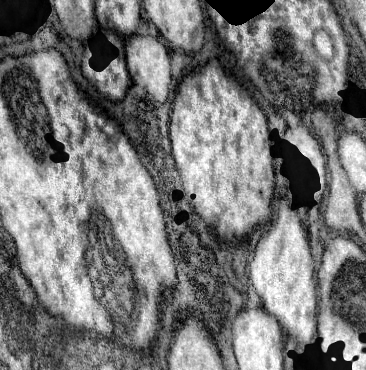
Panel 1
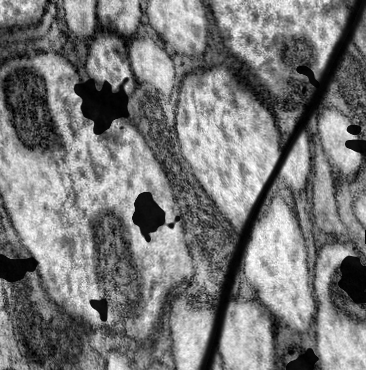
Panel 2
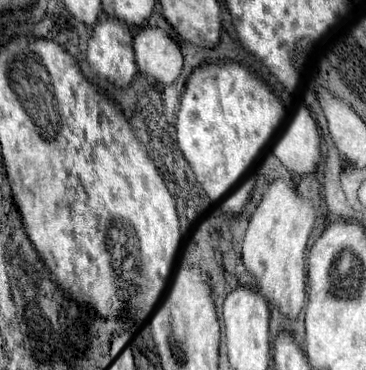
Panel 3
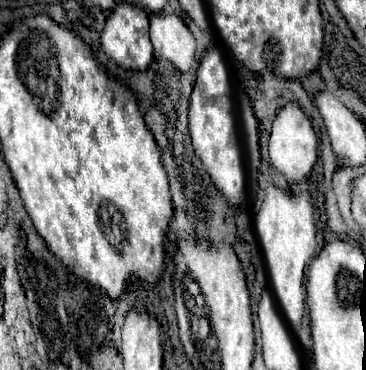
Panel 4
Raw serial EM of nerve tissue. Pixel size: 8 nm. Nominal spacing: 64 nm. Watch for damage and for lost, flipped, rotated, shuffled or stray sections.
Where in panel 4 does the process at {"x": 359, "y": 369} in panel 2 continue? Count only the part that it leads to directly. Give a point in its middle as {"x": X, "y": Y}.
{"x": 356, "y": 340}

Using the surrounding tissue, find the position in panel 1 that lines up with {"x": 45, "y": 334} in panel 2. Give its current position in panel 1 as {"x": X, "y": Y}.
{"x": 37, "y": 329}

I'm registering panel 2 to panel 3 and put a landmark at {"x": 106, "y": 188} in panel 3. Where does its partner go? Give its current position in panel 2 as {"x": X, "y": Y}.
{"x": 100, "y": 182}

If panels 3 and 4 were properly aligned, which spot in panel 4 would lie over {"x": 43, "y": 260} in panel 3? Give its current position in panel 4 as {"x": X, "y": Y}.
{"x": 45, "y": 253}

